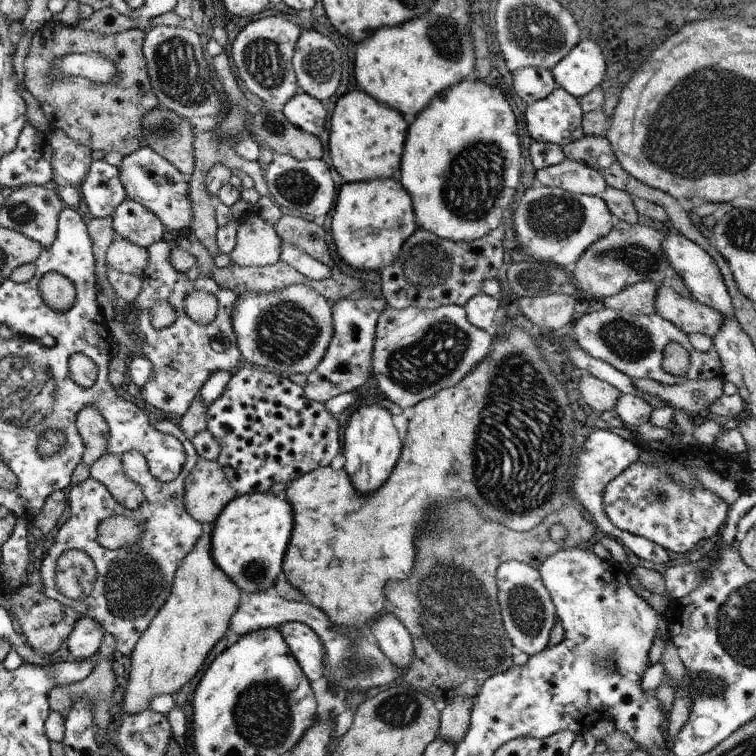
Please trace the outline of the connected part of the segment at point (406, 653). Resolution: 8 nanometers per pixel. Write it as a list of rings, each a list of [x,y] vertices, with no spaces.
[[[384,614],[368,628],[368,633],[393,668],[407,672],[415,660],[415,649],[410,632],[401,623],[392,614]]]

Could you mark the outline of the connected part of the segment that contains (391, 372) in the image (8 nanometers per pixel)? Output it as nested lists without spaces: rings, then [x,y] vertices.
[[[459,305],[403,310],[388,307],[377,321],[372,376],[380,390],[401,409],[413,408],[440,390],[459,384],[491,350],[492,336],[472,325]]]

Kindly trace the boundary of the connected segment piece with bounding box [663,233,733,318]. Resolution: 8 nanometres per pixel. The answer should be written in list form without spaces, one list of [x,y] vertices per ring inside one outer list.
[[[669,234],[663,241],[663,250],[670,267],[684,280],[691,297],[697,302],[707,305],[724,316],[733,318],[733,305],[724,278],[718,269],[714,258],[705,252],[698,244],[679,234]]]

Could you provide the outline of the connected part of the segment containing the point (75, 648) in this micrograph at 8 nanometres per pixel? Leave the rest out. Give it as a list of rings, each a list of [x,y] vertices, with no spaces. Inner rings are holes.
[[[81,616],[68,638],[68,652],[74,658],[94,658],[101,648],[104,630],[92,618]]]

